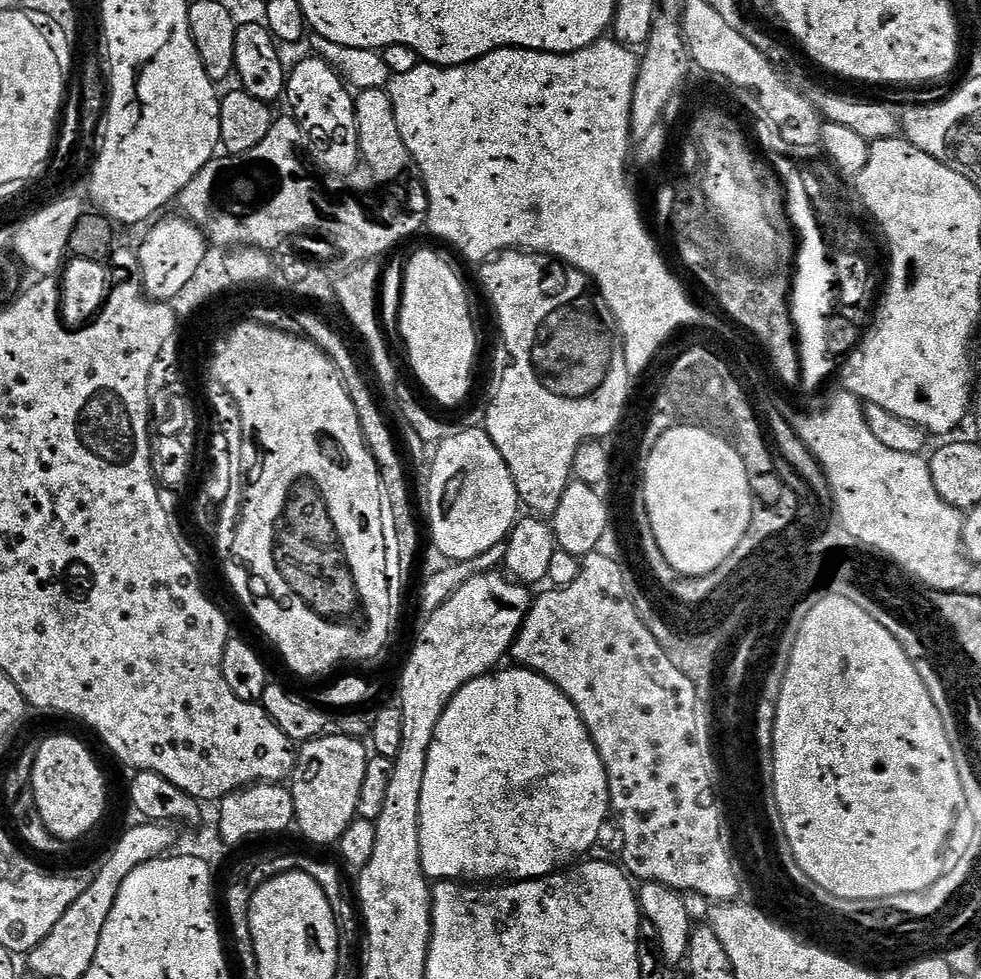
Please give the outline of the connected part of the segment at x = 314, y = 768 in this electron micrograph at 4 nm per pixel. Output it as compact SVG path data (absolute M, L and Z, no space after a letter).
M329 734L299 745L296 769L290 777L290 791L296 811L295 827L300 827L301 834L310 843L335 845L357 819L358 798L362 794L369 759L369 745L354 736Z

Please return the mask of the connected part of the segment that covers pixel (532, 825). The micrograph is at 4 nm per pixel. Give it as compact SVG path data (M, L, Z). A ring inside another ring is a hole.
M512 666L510 670L496 670L472 679L446 706L434 730L434 742L426 758L426 778L422 780L420 799L420 861L429 881L455 880L457 882L515 882L537 880L567 869L573 862L587 857L596 844L604 823L609 823L608 779L602 758L572 702L552 682L528 668ZM492 842L508 842L508 850L492 850Z

